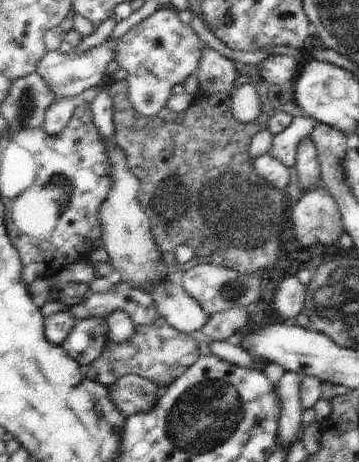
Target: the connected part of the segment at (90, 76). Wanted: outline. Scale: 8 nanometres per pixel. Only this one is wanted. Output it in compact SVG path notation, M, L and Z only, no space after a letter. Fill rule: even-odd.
M104 40L102 44L98 46L92 46L92 48L86 48L82 52L46 52L46 56L42 58L42 62L38 62L38 70L36 74L44 80L44 84L48 86L48 90L52 92L52 104L58 102L58 100L64 100L64 98L74 98L74 96L80 96L84 90L92 88L92 86L100 86L102 82L102 76L106 74L106 66L114 60L116 56L116 44L118 40Z

